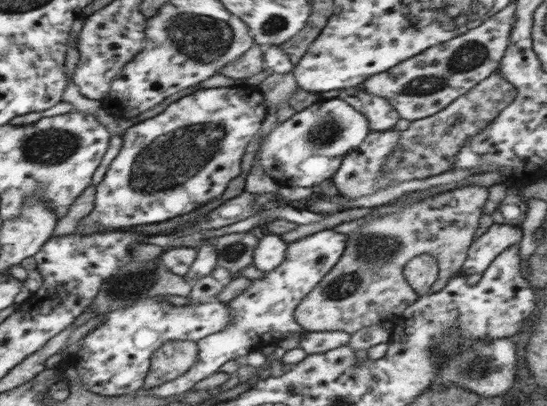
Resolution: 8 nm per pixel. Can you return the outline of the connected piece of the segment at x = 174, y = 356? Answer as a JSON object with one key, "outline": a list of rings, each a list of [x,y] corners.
{"outline":[[[191,340],[167,341],[152,355],[151,369],[143,389],[153,389],[185,374],[197,361],[200,349]]]}

